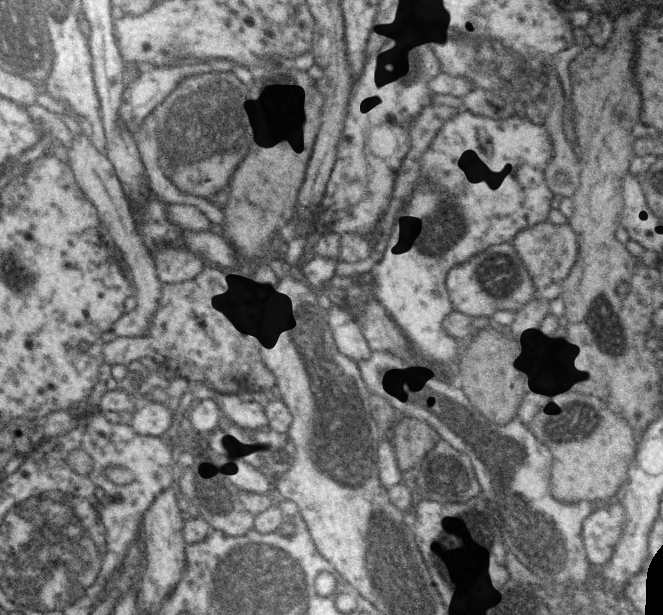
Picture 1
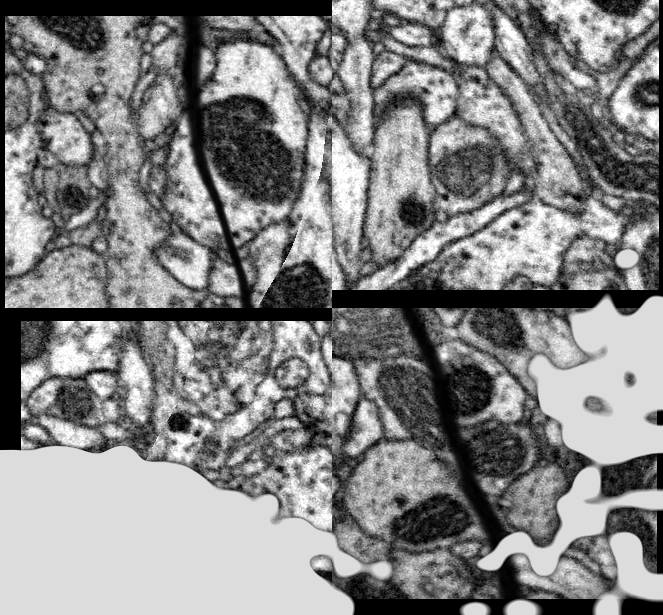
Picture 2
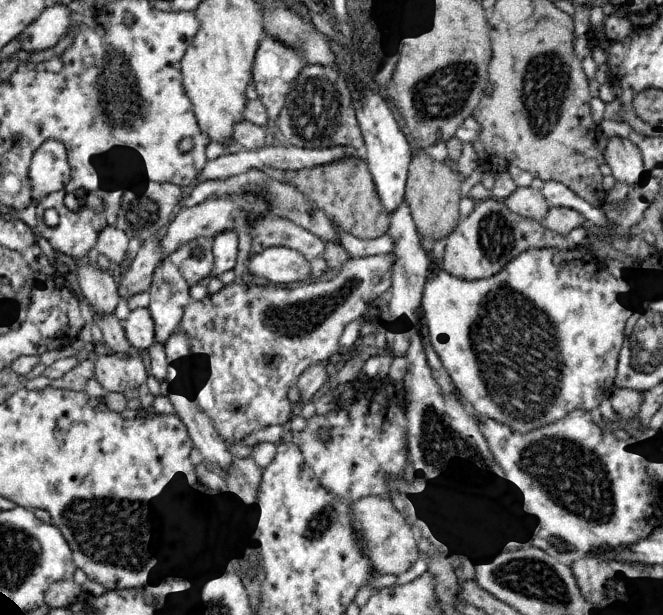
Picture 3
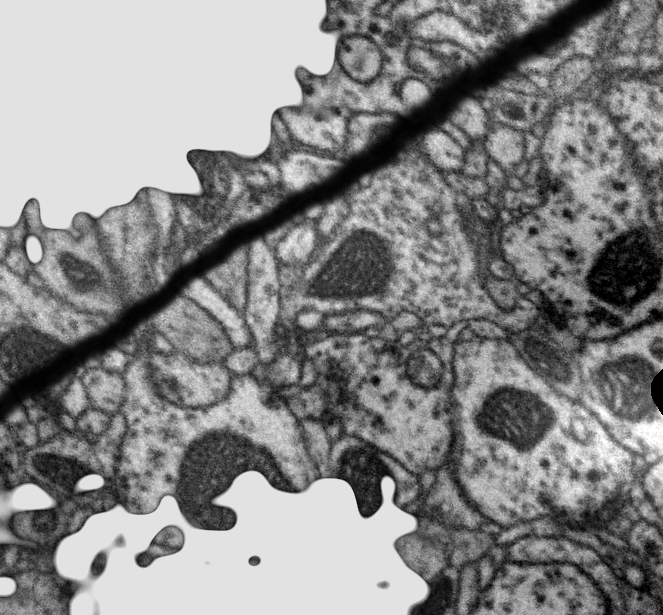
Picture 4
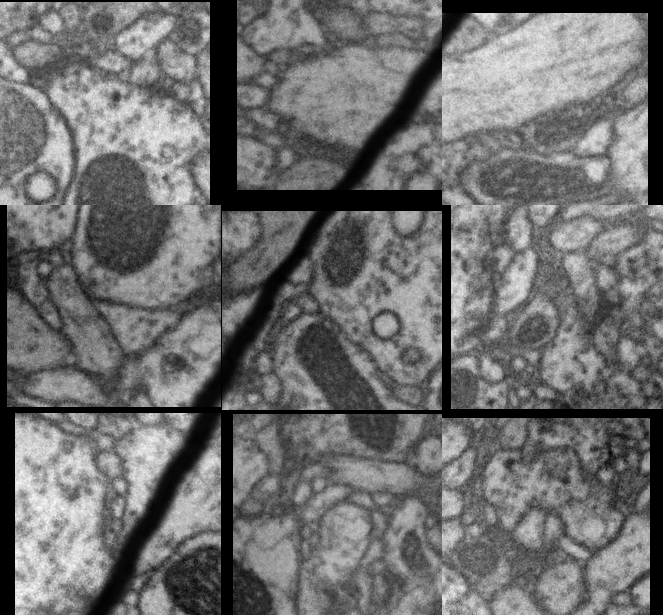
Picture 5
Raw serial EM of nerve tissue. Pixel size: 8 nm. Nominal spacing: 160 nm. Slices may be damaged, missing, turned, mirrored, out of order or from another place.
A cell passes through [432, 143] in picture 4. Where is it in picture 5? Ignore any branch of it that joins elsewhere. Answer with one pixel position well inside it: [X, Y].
[432, 456]

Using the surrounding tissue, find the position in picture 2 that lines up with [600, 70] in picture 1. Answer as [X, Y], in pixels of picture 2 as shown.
[154, 287]

